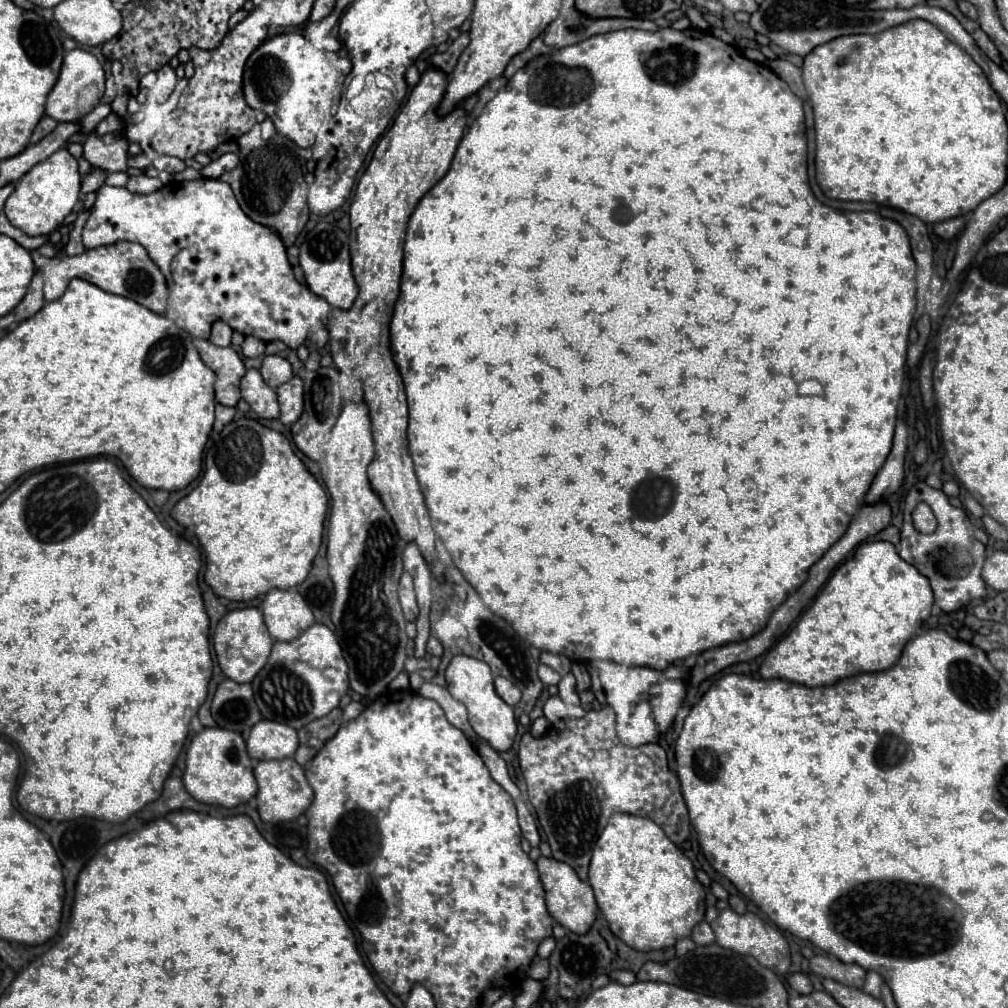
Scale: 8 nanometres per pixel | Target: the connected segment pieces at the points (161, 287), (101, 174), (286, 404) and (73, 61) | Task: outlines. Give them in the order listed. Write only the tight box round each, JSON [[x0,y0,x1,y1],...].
[[32,241,169,313],[81,169,107,193],[277,377,303,425],[45,47,105,123]]

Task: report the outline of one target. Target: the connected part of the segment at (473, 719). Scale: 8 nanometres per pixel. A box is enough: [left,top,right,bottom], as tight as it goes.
[445,655,517,751]

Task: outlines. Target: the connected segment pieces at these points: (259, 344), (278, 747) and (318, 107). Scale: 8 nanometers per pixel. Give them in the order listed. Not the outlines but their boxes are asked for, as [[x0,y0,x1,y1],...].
[[241,337,265,357],[247,719,297,759],[243,33,351,147]]

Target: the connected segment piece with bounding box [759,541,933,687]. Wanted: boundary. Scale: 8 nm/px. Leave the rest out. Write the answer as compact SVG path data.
M889 541L863 543L835 569L827 585L815 597L813 605L803 613L793 631L765 655L759 673L763 679L785 679L805 687L823 687L859 673L885 671L895 665L915 629L919 629L921 623L931 615L931 605L933 591L929 579L913 565L903 561Z

